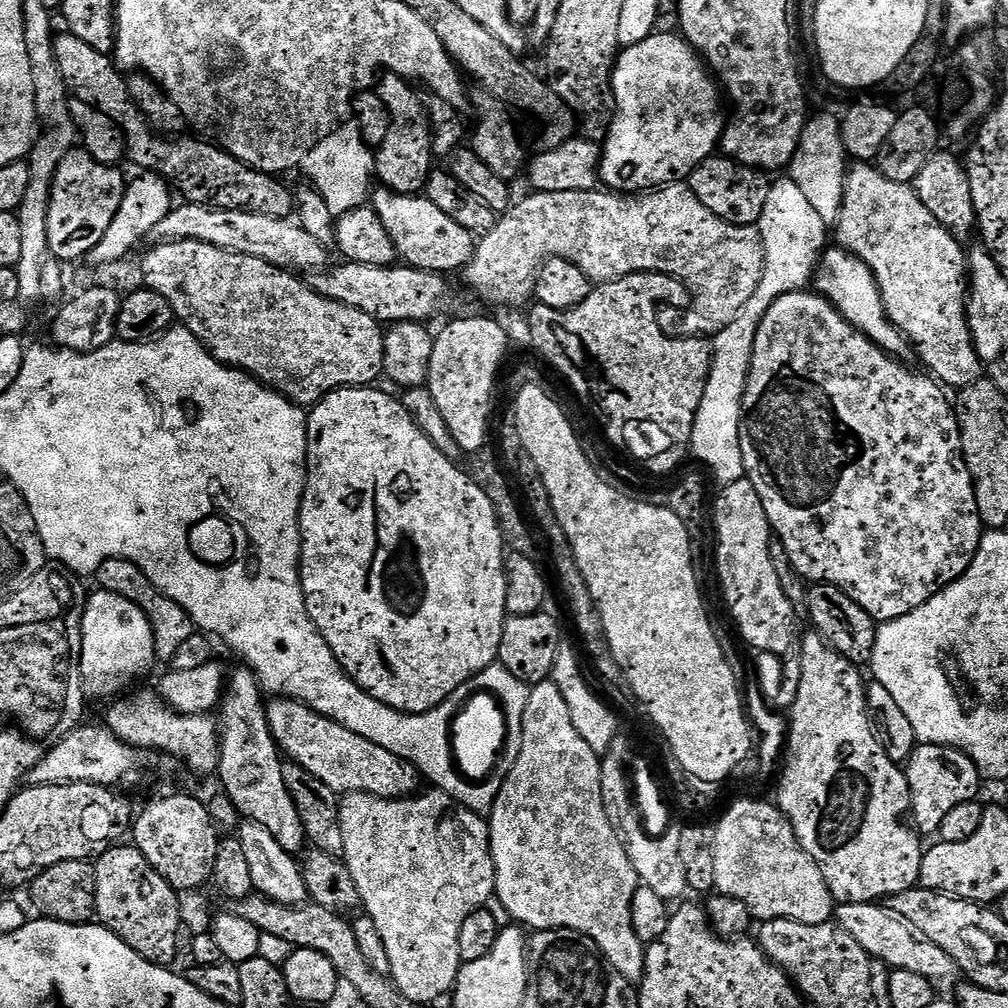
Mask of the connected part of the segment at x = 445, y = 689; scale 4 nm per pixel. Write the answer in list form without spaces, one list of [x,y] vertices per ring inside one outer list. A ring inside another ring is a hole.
[[[361,386],[359,388],[338,388],[331,392],[329,396],[325,396],[307,413],[308,417],[308,478],[304,482],[304,497],[300,503],[300,585],[304,591],[304,601],[306,602],[306,610],[310,614],[310,618],[314,622],[314,626],[322,634],[322,638],[326,638],[326,646],[330,646],[330,650],[334,654],[334,658],[342,666],[345,674],[359,686],[363,692],[369,692],[378,702],[382,702],[386,706],[398,709],[399,712],[429,712],[431,708],[436,708],[441,702],[452,696],[454,690],[465,687],[468,681],[475,680],[479,672],[487,672],[497,663],[500,654],[500,643],[502,642],[502,630],[504,629],[504,621],[508,607],[506,606],[506,574],[504,573],[504,561],[506,559],[506,545],[504,536],[500,532],[500,523],[496,517],[494,506],[490,502],[488,495],[481,490],[480,485],[472,481],[471,475],[467,471],[464,472],[459,467],[457,461],[446,458],[446,454],[442,454],[438,450],[438,446],[434,446],[434,442],[430,442],[430,438],[426,438],[426,434],[422,434],[422,430],[410,418],[410,414],[404,409],[403,403],[399,399],[396,400],[392,396],[387,396],[384,392],[379,392],[376,386]]]

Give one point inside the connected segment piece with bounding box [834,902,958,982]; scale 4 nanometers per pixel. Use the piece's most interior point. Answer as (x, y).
(885, 936)

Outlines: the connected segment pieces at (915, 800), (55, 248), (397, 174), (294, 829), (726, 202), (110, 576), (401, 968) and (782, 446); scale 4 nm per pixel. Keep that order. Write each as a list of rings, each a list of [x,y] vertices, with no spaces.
[[[917,743],[912,757],[906,761],[906,775],[912,788],[911,815],[916,815],[924,828],[939,829],[942,818],[946,818],[954,806],[962,806],[962,802],[981,795],[982,777],[976,771],[976,763],[959,748],[948,748],[945,744]]]
[[[73,147],[62,158],[52,183],[50,214],[48,215],[48,251],[61,262],[83,261],[94,246],[102,242],[118,206],[122,206],[126,179],[119,167],[104,164],[83,147]]]
[[[384,72],[377,79],[374,91],[382,98],[386,106],[386,114],[390,118],[390,128],[386,130],[386,138],[375,149],[375,175],[380,176],[385,185],[393,190],[409,194],[420,194],[428,187],[428,175],[434,171],[432,164],[432,148],[434,149],[434,133],[428,123],[428,115],[420,101],[420,92],[404,77],[393,72]]]
[[[247,666],[239,667],[233,672],[231,669],[224,698],[218,708],[218,724],[222,729],[218,777],[224,783],[222,792],[233,800],[241,817],[266,826],[266,830],[278,838],[278,846],[282,846],[282,850],[293,854],[303,853],[306,837],[302,818],[298,818],[290,790],[286,790],[285,761],[268,725],[265,693],[257,681],[256,673]]]
[[[723,154],[707,156],[696,165],[692,175],[687,177],[688,187],[694,190],[698,202],[706,206],[718,218],[731,224],[759,225],[762,210],[766,210],[766,198],[770,198],[772,180],[767,171],[752,168],[749,164],[740,164],[737,160]]]
[[[111,556],[102,566],[94,573],[94,580],[97,580],[99,587],[105,592],[116,592],[120,596],[134,602],[146,614],[148,621],[152,626],[152,633],[156,642],[156,659],[160,662],[171,662],[174,654],[178,654],[178,649],[186,638],[190,638],[194,631],[194,625],[190,614],[178,602],[174,602],[150,578],[144,573],[138,565],[132,561],[122,558],[121,556]]]
[[[431,791],[398,800],[387,800],[368,792],[350,792],[340,801],[343,863],[348,865],[354,886],[358,886],[363,911],[374,918],[374,926],[378,926],[378,934],[382,934],[382,942],[386,942],[392,983],[416,1006],[428,1004],[447,992],[449,995],[455,989],[462,963],[458,954],[462,922],[466,922],[474,910],[485,907],[496,890],[487,819],[481,813],[470,811],[449,792]]]
[[[787,292],[774,302],[774,306],[770,306],[770,310],[766,310],[758,326],[744,391],[744,414],[740,417],[740,445],[746,478],[754,490],[758,490],[768,525],[775,539],[789,552],[789,562],[795,574],[797,572],[811,582],[843,588],[877,622],[897,620],[918,610],[918,606],[930,602],[934,594],[954,583],[970,566],[986,531],[985,522],[978,510],[976,487],[964,460],[960,423],[950,396],[948,400],[949,393],[931,375],[923,371],[915,372],[896,360],[899,359],[880,348],[865,332],[860,332],[819,292]]]

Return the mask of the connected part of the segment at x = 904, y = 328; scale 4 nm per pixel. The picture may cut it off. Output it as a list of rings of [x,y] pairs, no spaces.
[[[853,163],[844,177],[844,201],[840,207],[840,219],[835,221],[834,224],[834,236],[835,239],[836,236],[840,239],[837,240],[839,247],[845,248],[848,252],[852,253],[852,255],[864,260],[868,268],[876,275],[876,284],[880,287],[880,296],[884,299],[884,308],[888,311],[889,320],[904,333],[905,337],[907,337],[915,347],[917,344],[917,346],[921,348],[920,356],[928,363],[929,369],[927,368],[927,371],[931,373],[937,381],[943,382],[949,389],[953,388],[952,390],[959,390],[965,388],[968,384],[972,384],[976,380],[981,379],[981,377],[985,375],[986,365],[980,358],[980,354],[976,349],[976,343],[972,340],[972,328],[968,325],[970,269],[968,266],[966,248],[964,252],[965,245],[952,235],[950,229],[946,226],[942,226],[942,222],[938,222],[938,218],[934,218],[934,214],[930,214],[930,210],[926,210],[922,198],[918,196],[916,189],[912,184],[894,182],[894,178],[886,178],[886,174],[882,174],[875,163]]]

